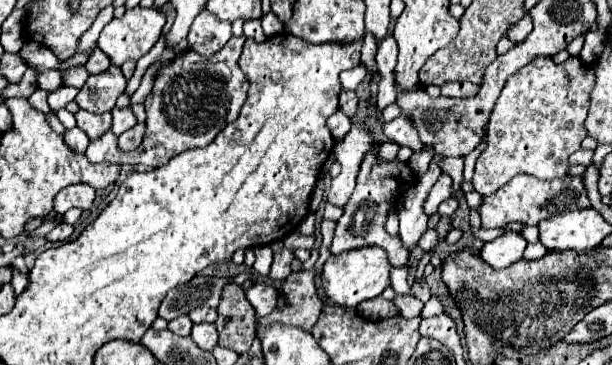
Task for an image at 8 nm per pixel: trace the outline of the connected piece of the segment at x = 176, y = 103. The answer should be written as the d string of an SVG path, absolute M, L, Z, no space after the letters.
M246 36L230 38L228 44L212 58L198 56L196 52L186 52L176 56L170 66L160 70L152 94L146 98L146 134L144 142L134 152L120 152L114 148L114 140L110 136L102 136L90 142L86 150L86 158L90 162L106 162L106 164L130 164L130 166L148 166L158 168L168 160L178 156L190 148L202 148L210 144L224 126L238 118L238 112L248 94L248 80L238 66L238 58L242 52Z

